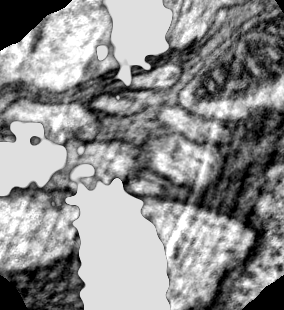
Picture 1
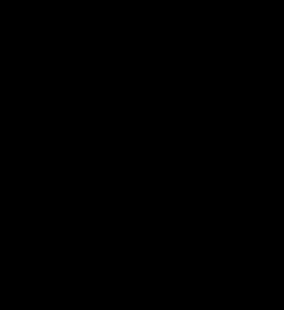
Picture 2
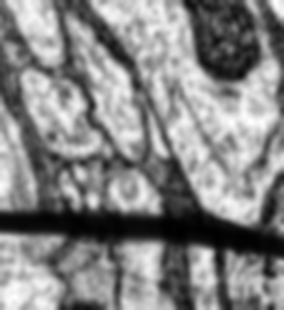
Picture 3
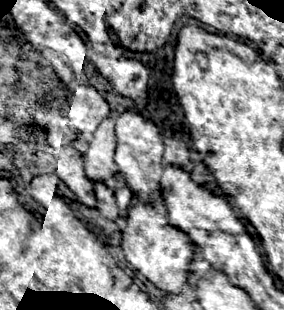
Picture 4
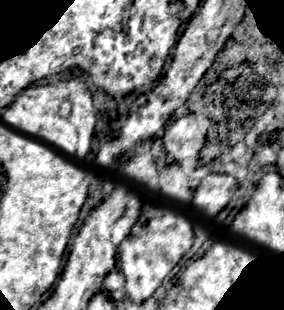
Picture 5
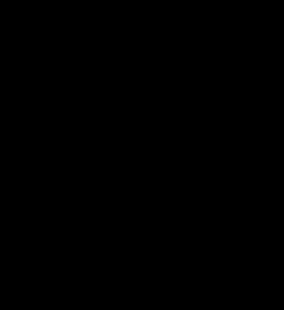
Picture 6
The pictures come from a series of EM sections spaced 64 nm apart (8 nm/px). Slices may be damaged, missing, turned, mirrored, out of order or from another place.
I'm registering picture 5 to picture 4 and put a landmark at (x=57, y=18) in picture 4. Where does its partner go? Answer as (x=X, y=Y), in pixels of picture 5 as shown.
(x=200, y=8)

